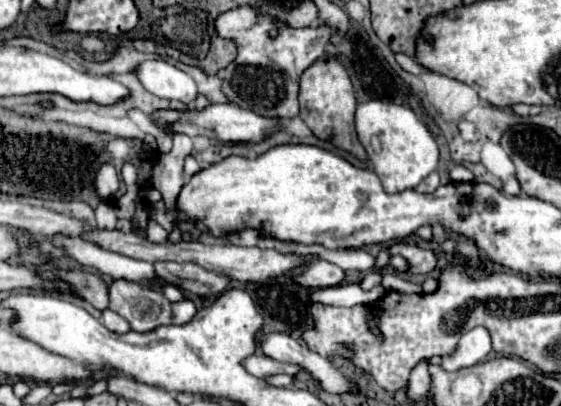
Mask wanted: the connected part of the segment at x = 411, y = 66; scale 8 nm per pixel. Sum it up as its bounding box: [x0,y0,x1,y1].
[395,53,429,75]

